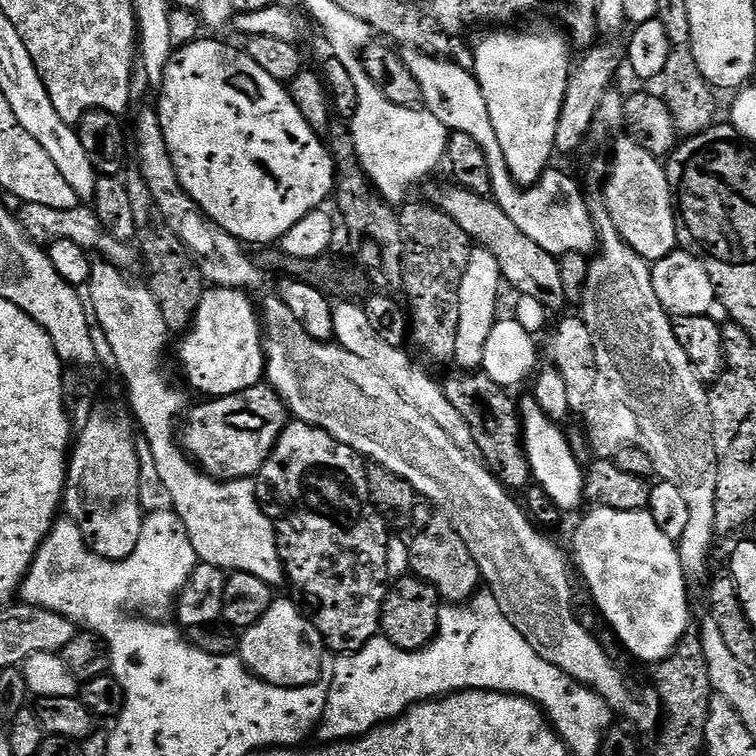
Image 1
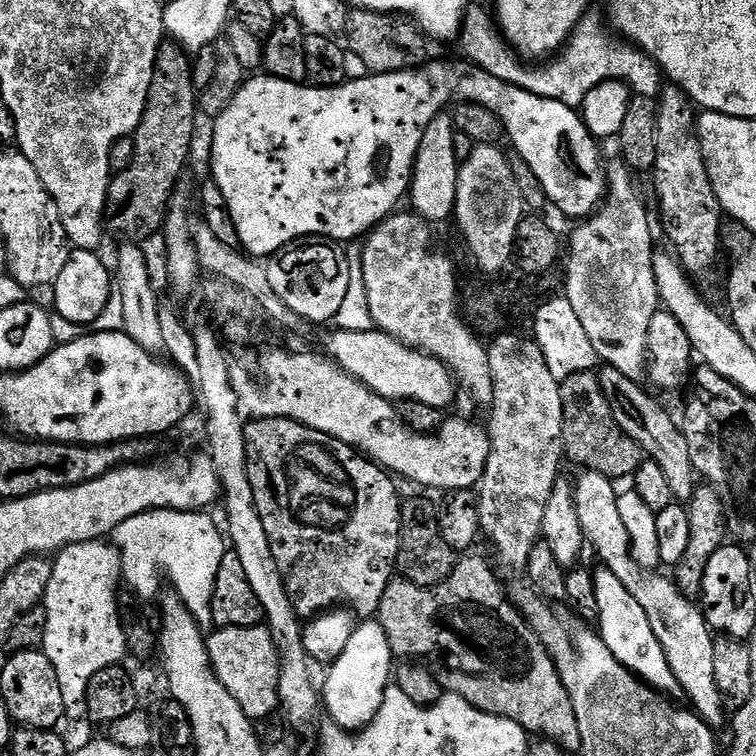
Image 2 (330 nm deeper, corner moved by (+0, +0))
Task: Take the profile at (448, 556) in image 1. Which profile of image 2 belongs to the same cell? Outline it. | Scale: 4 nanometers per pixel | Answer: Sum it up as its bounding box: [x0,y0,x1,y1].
[378,554,580,754]

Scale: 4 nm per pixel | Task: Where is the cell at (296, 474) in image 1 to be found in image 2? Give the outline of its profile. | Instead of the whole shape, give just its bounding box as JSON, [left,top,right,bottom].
[244,416,402,618]

